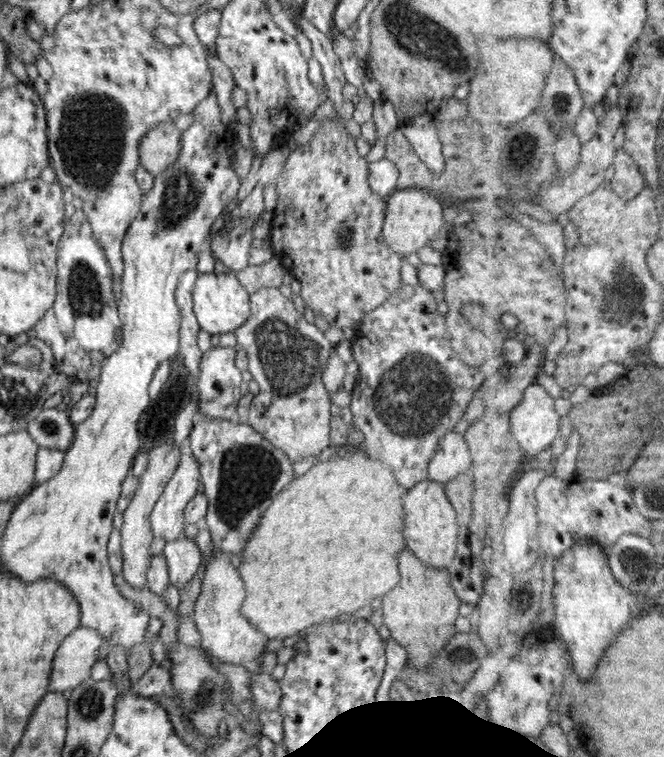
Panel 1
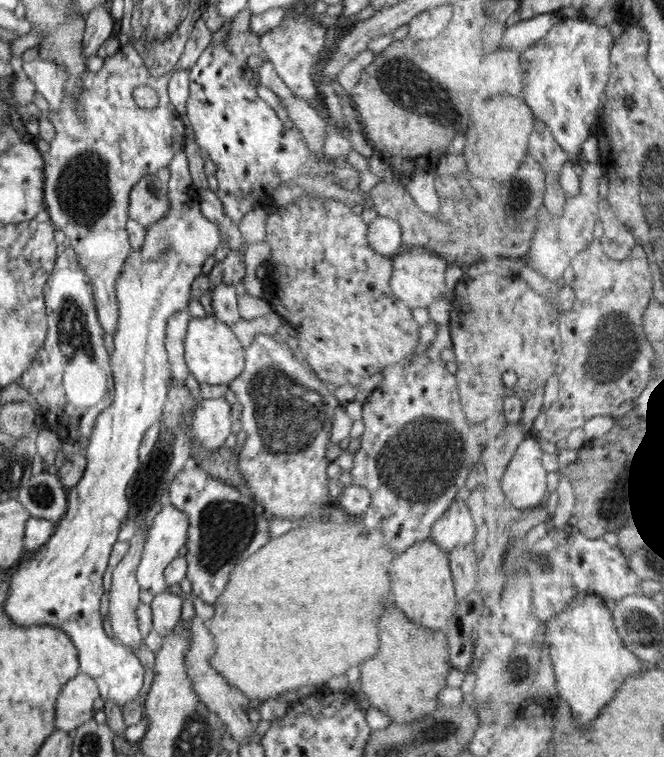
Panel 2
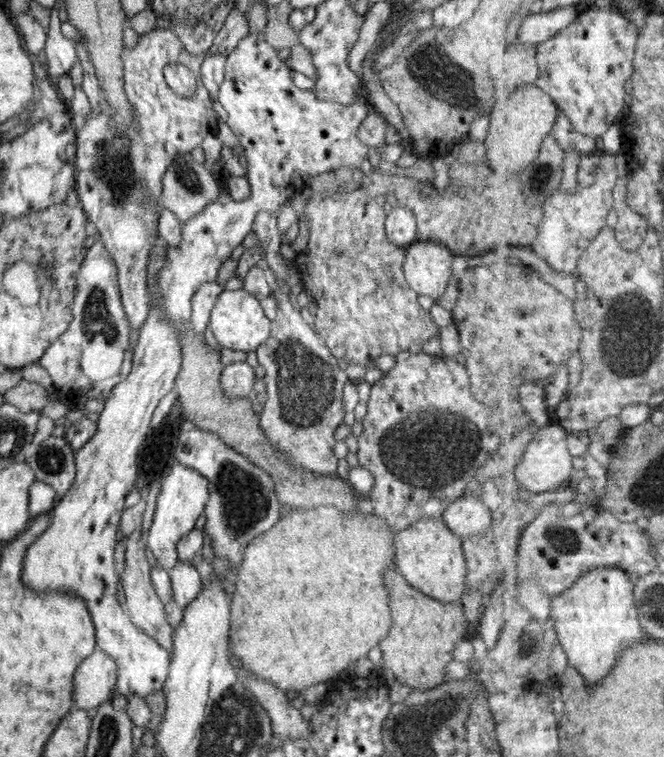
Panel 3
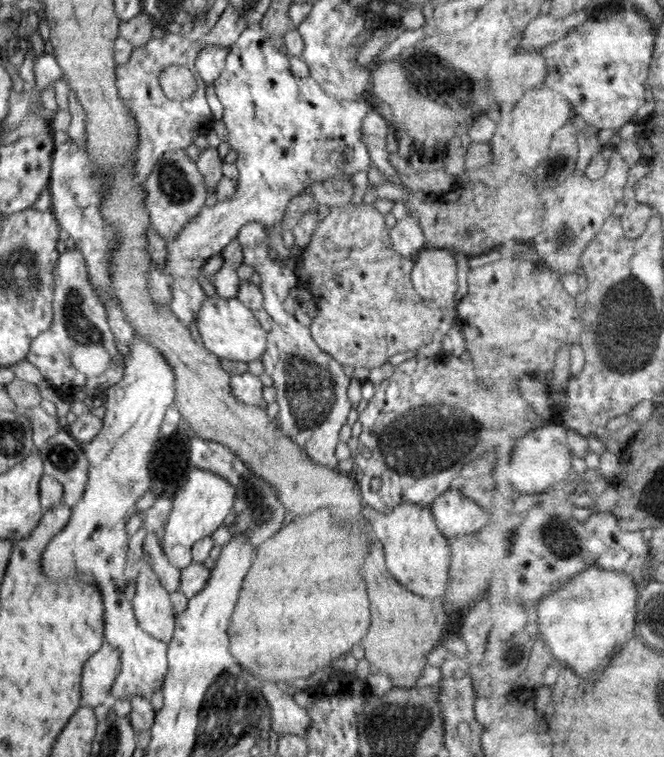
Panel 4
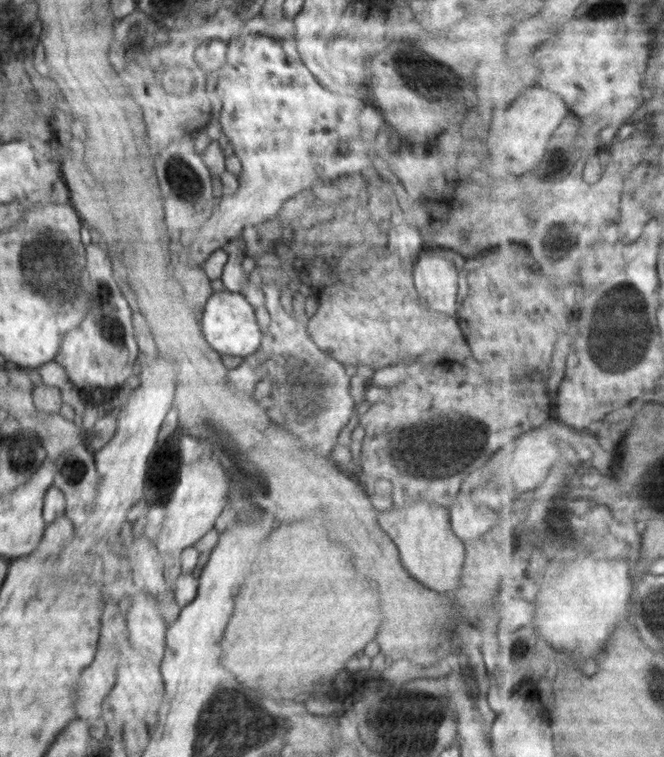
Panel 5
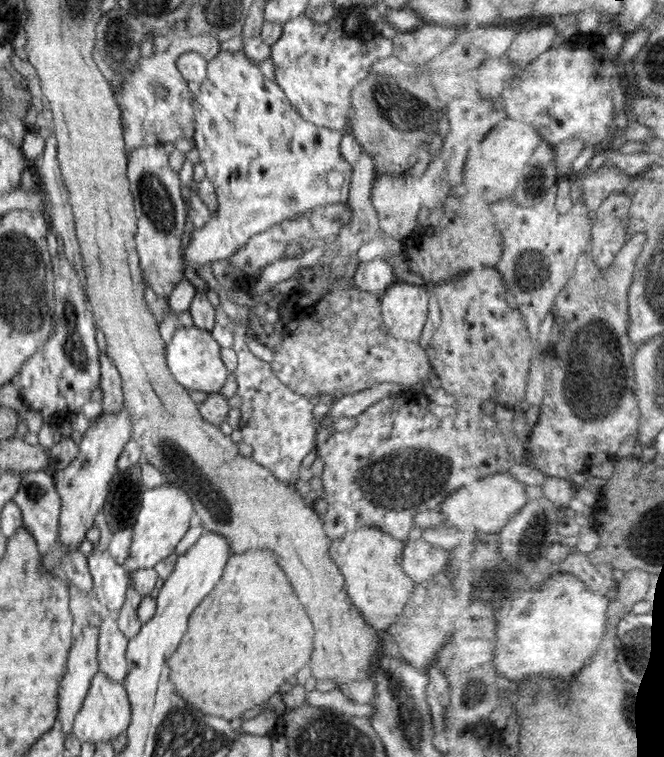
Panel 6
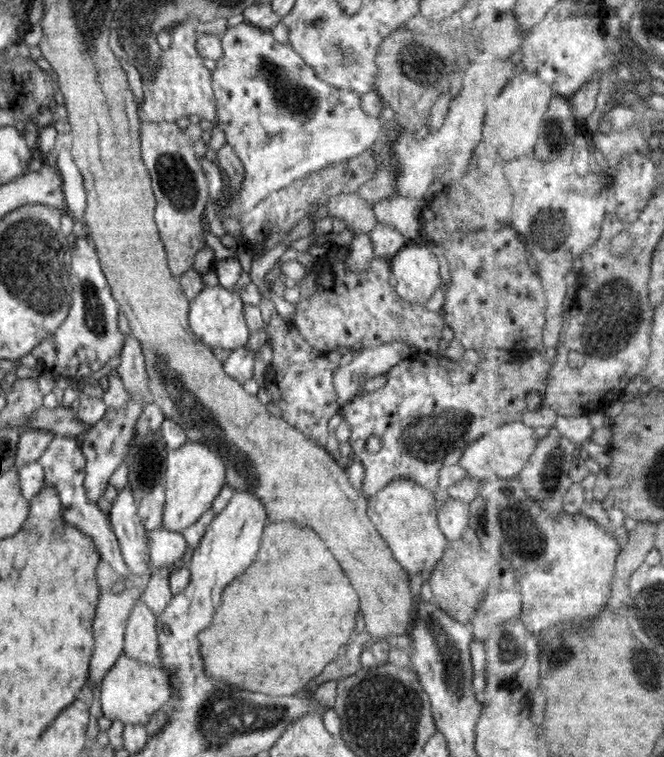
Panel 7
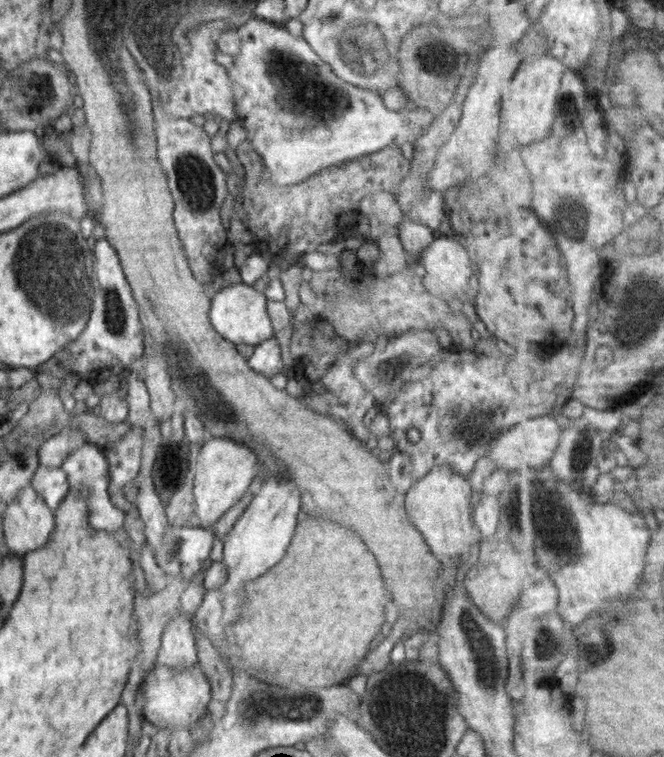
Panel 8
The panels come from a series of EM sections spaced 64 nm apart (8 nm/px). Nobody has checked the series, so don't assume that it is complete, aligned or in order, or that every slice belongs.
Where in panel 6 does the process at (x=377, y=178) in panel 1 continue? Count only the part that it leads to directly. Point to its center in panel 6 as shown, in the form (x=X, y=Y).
(x=374, y=276)

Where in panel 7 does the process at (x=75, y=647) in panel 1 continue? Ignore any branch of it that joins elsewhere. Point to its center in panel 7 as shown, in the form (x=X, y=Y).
(x=114, y=611)

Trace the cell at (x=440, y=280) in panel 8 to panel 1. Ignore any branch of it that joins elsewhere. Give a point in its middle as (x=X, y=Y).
(x=413, y=217)

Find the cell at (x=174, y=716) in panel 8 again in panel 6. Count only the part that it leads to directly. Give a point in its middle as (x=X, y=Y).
(x=105, y=712)

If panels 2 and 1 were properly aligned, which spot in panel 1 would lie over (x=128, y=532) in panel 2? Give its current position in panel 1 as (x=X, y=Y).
(x=142, y=469)

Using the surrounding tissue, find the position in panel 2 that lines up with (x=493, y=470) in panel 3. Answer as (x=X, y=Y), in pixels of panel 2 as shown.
(x=478, y=483)

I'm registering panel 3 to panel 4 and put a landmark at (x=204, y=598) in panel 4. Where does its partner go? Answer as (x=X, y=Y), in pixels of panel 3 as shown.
(x=198, y=605)

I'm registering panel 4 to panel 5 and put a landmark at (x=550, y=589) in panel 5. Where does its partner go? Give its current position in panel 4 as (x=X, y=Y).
(x=550, y=596)

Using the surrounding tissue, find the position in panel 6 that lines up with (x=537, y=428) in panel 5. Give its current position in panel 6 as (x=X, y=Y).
(x=506, y=472)

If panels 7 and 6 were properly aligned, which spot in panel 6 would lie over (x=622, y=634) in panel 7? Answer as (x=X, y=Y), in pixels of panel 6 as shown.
(x=608, y=674)

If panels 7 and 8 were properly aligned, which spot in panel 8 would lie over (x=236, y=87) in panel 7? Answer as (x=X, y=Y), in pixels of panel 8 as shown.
(x=251, y=82)

